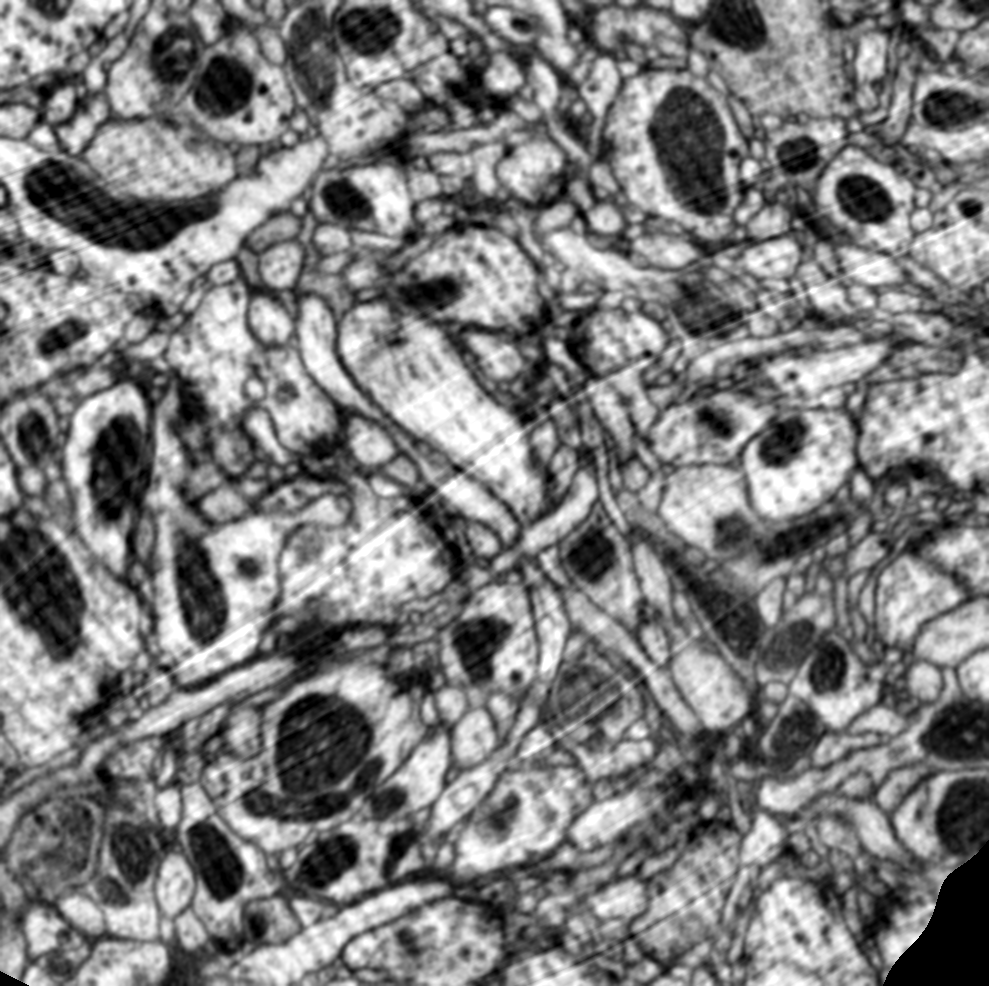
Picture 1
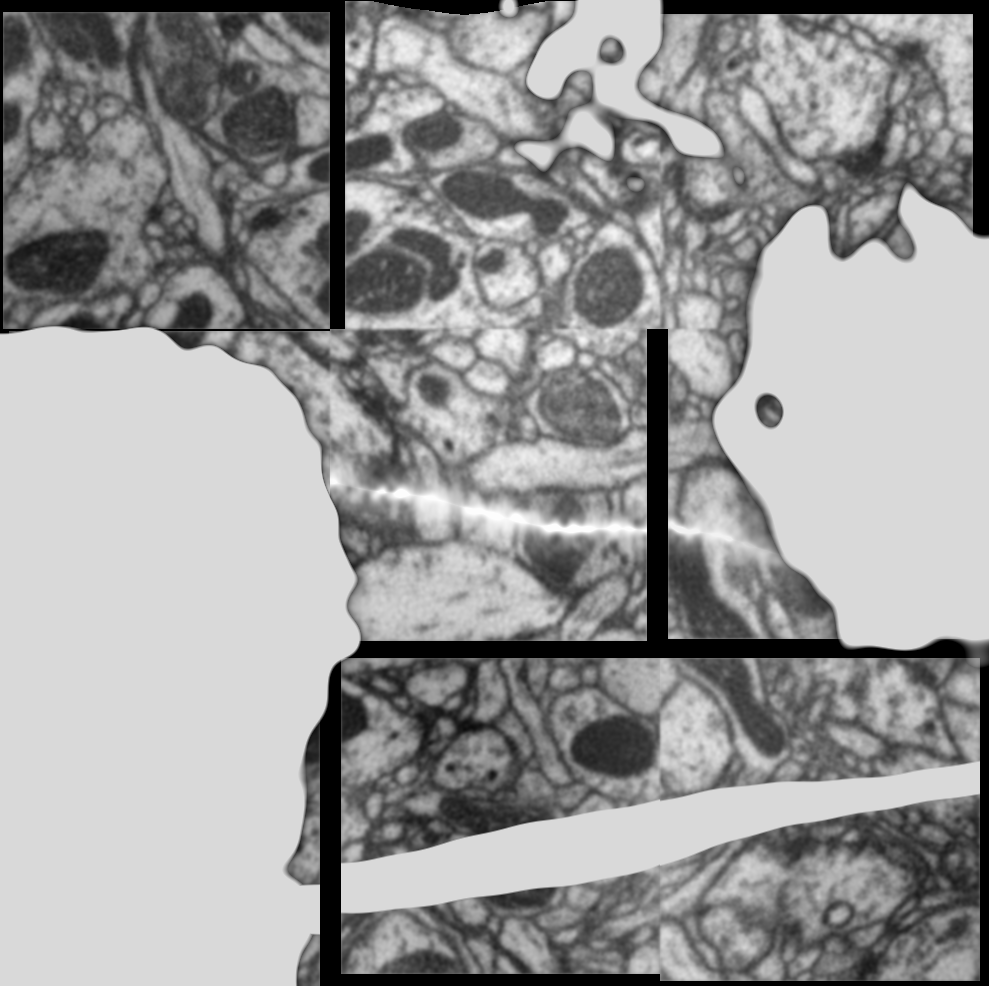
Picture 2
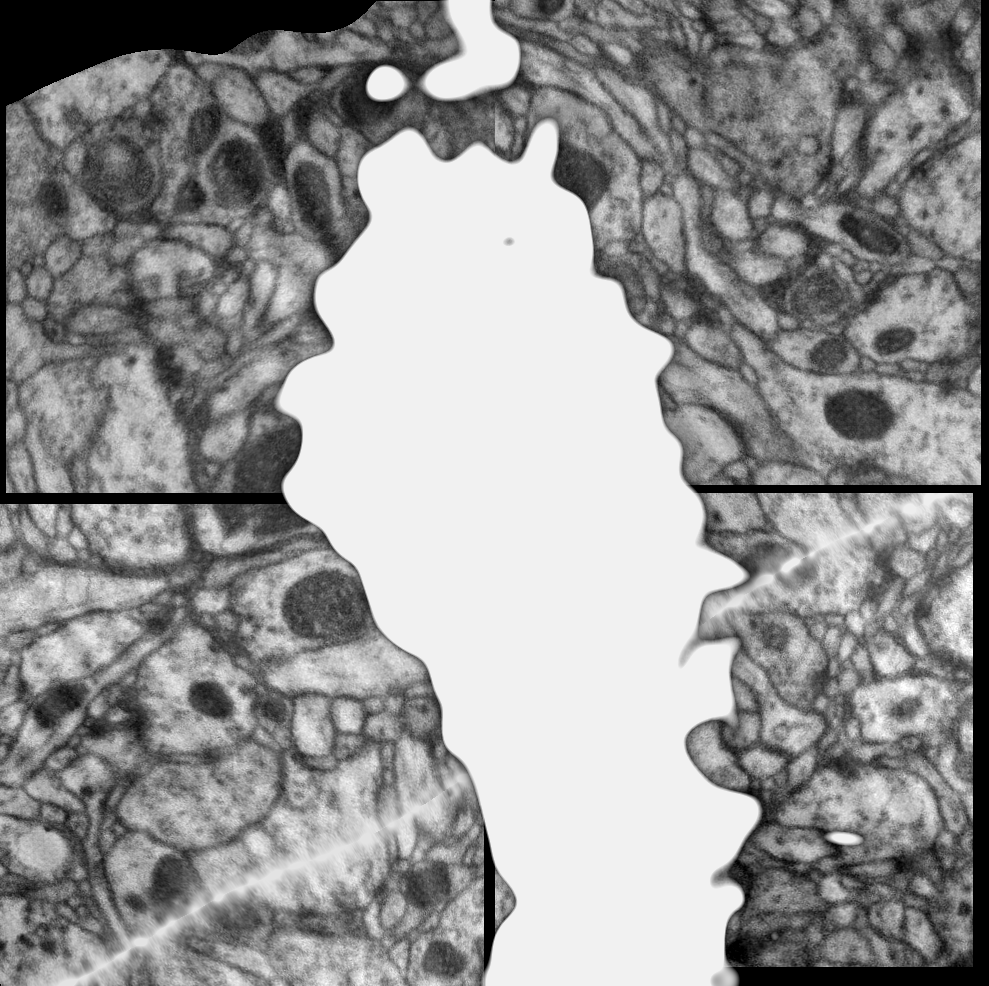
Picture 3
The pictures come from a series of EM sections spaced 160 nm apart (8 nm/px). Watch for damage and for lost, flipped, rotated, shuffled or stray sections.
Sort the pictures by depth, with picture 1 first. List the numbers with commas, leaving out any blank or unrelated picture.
1, 2, 3

